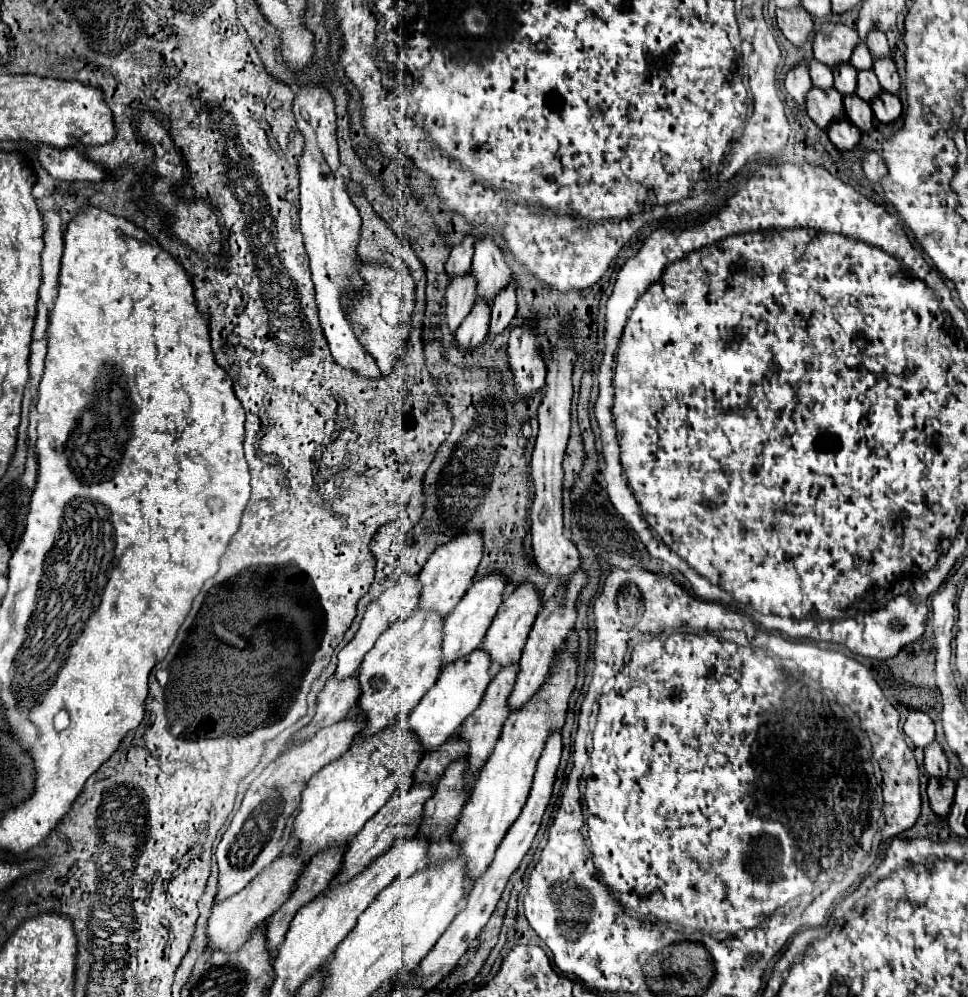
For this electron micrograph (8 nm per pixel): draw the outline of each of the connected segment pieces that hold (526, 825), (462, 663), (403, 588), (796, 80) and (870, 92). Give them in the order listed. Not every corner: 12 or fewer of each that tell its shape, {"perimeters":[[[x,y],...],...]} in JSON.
{"perimeters":[[[561,733],[545,743],[529,799],[465,909],[419,963],[449,975],[479,937],[551,799]],[[479,649],[447,663],[409,727],[431,749],[475,711],[491,683]],[[417,575],[367,605],[355,637],[339,651],[337,679],[355,675],[377,637],[419,605]],[[803,59],[785,75],[785,89],[803,107],[813,83]],[[873,69],[859,71],[857,95],[871,101],[879,95],[879,81]]]}

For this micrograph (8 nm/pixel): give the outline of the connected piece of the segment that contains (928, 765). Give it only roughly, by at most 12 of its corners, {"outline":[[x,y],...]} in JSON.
{"outline":[[937,741],[925,749],[925,771],[947,775],[947,757]]}

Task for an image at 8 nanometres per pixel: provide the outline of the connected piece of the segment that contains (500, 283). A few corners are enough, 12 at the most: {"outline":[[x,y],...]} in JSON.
{"outline":[[491,237],[475,243],[477,295],[493,299],[511,269]]}

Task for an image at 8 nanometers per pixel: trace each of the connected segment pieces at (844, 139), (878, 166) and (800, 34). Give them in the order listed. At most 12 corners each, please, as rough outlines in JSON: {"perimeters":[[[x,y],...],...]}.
{"perimeters":[[[847,117],[827,127],[829,139],[841,151],[859,143],[861,131]],[[867,151],[861,159],[869,181],[879,181],[887,173],[881,155]],[[803,7],[777,9],[781,33],[801,47],[813,31]]]}

